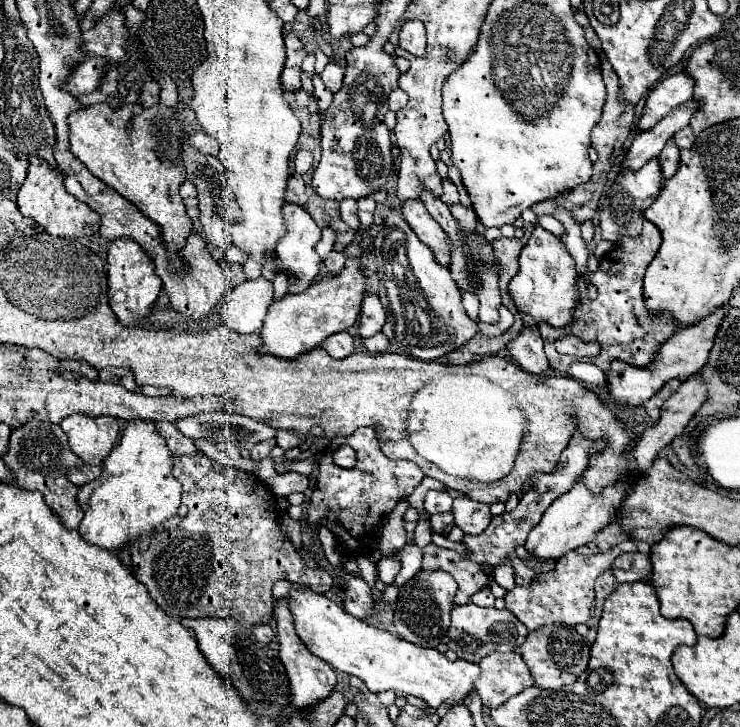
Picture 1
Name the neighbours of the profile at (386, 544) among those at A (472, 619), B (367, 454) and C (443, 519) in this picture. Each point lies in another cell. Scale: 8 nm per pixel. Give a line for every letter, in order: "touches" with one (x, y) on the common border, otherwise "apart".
A: apart
B: touches (392, 509)
C: apart

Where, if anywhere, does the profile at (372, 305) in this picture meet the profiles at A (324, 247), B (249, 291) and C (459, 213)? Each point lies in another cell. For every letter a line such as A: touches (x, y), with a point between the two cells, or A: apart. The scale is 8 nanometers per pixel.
A: apart
B: apart
C: apart

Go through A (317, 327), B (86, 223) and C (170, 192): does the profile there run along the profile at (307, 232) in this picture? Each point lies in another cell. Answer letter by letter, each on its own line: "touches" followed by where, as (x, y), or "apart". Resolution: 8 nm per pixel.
A: touches (299, 292)
B: apart
C: apart

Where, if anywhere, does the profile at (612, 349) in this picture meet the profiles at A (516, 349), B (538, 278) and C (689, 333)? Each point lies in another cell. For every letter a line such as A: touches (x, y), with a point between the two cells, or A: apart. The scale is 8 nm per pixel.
A: touches (543, 347)
B: touches (564, 325)
C: touches (626, 362)

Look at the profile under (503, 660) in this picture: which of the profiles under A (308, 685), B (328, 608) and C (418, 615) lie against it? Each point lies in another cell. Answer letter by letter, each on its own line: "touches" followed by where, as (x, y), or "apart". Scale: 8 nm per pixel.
A: apart
B: touches (478, 677)
C: apart

